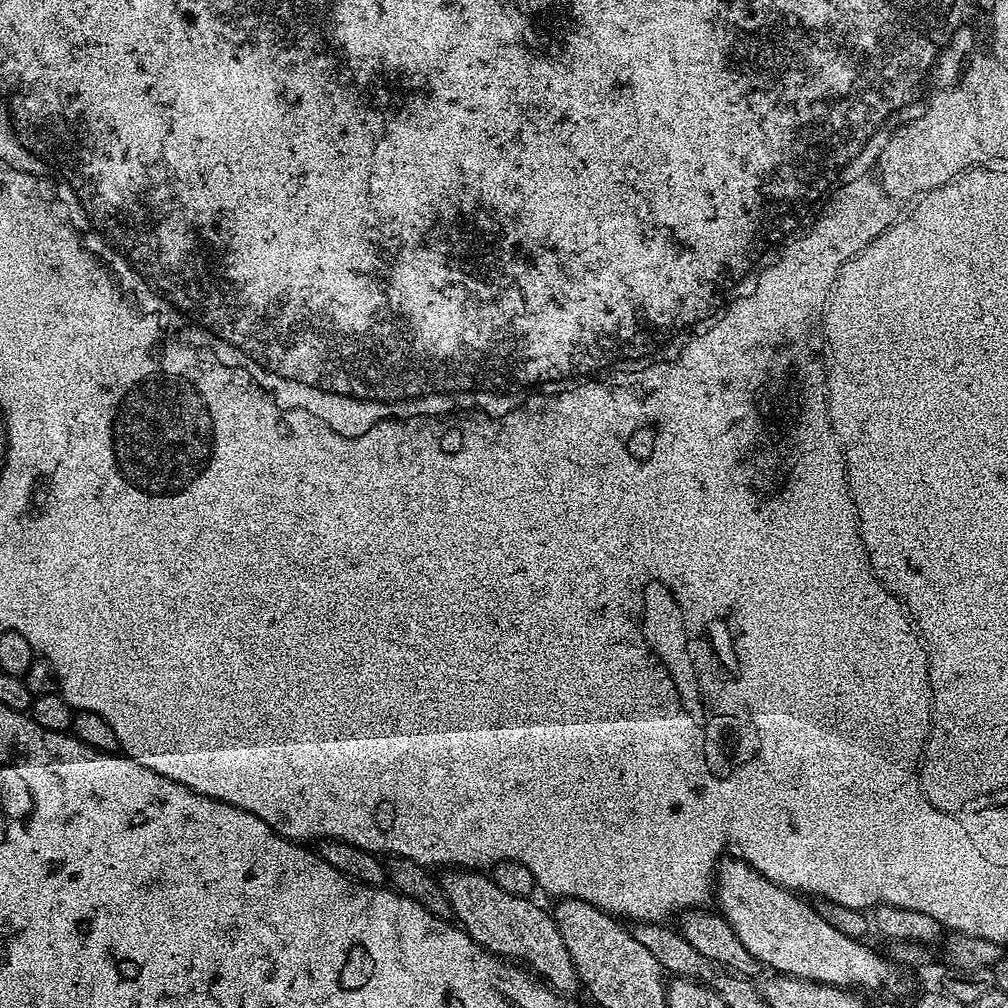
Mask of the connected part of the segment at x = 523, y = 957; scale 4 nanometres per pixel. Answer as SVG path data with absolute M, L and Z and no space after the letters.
M448 870L445 872L448 873L445 876L441 875L439 881L452 907L452 916L458 921L459 927L463 928L470 938L474 938L474 942L478 942L495 956L527 966L549 988L554 988L561 994L575 993L575 988L581 987L578 974L574 970L574 962L570 962L570 950L566 950L566 942L562 942L562 934L556 925L555 915L549 909L547 912L546 909L539 908L534 902L535 899L527 896L506 893L494 883L491 875L483 871Z

